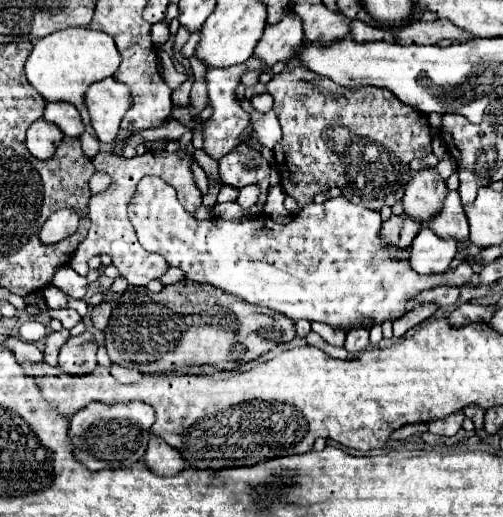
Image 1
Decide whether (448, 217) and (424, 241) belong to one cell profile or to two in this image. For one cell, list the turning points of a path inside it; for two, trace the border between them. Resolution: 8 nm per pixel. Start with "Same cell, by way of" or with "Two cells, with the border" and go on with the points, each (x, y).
Two cells, with the border (427, 224), (428, 227), (437, 236), (439, 236), (439, 238), (455, 239), (460, 245)

